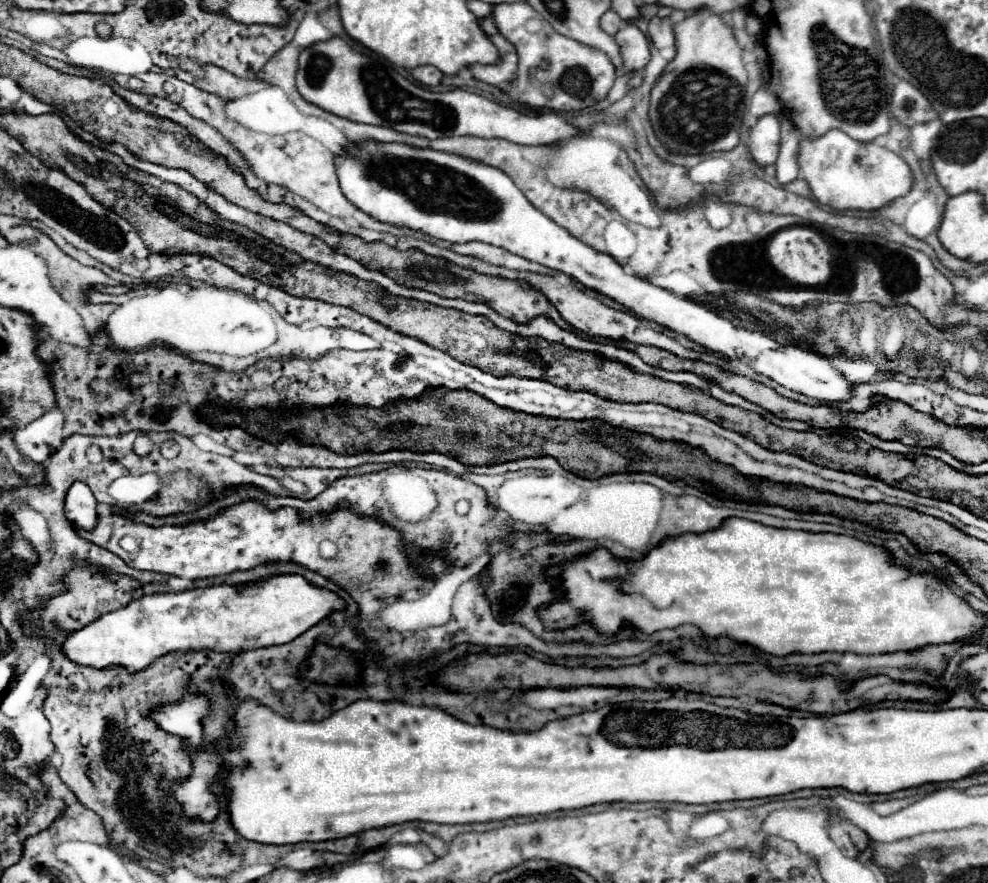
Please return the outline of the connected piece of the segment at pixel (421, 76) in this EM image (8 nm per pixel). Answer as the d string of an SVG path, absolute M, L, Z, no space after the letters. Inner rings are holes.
M417 66L411 74L423 86L437 86L441 82L441 78L443 78L443 72L437 70L435 66Z

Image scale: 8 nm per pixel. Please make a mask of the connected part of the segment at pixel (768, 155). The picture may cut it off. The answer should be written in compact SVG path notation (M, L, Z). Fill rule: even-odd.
M773 114L761 116L749 130L749 150L759 166L769 166L779 154L779 118Z

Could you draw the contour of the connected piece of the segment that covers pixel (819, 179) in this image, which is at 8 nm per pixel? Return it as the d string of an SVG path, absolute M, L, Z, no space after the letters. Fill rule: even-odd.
M829 130L823 138L801 138L797 162L799 178L809 184L813 196L835 210L877 210L913 186L911 168L901 156L875 142L853 140L841 130Z

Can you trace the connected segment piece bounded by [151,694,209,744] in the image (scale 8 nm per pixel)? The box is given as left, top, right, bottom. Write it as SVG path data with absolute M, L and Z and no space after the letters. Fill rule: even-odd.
M203 694L185 698L179 704L161 706L153 712L153 720L167 732L187 738L191 744L201 744L201 718L209 714L209 700Z

